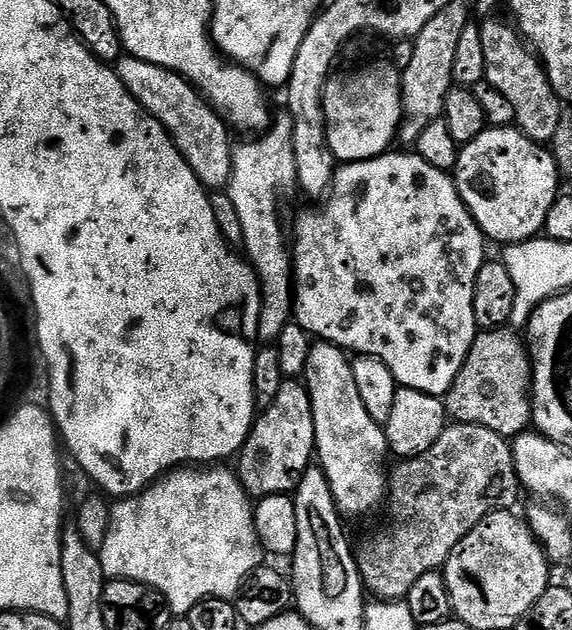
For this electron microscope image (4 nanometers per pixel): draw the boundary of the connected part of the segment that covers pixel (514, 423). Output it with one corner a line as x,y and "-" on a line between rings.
507,326
480,331
453,386
447,391
448,417
456,424
485,426
485,430
508,438
522,436
533,424
532,383
533,361
520,333

